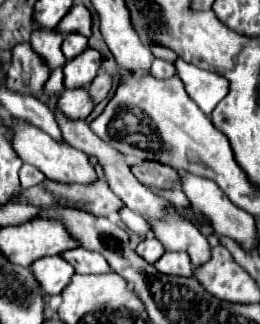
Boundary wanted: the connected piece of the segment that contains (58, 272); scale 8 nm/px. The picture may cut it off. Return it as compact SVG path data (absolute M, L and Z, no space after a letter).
M46 257L46 259L38 259L32 265L32 271L36 275L36 279L42 285L42 291L46 295L60 295L62 289L70 283L72 275L74 275L74 267L64 261L62 257Z

